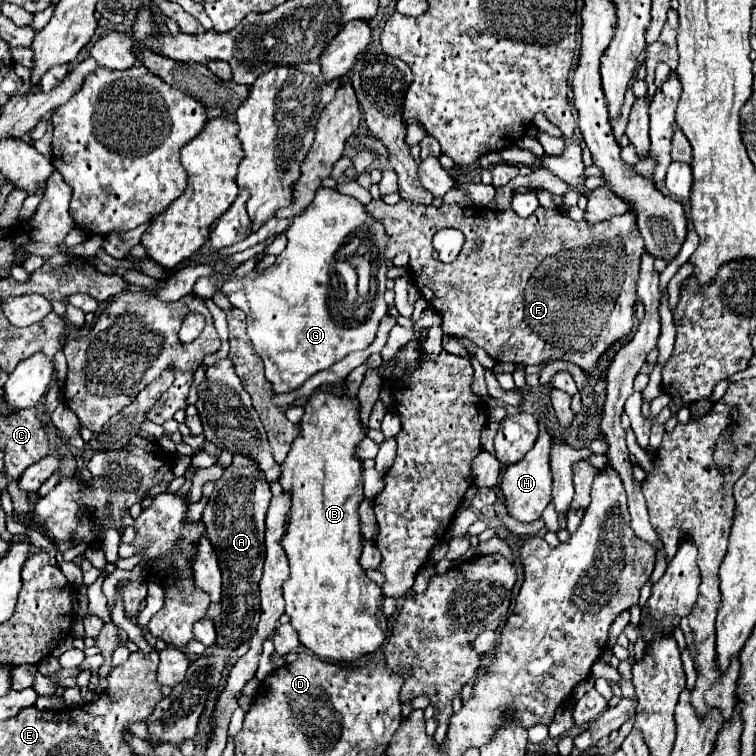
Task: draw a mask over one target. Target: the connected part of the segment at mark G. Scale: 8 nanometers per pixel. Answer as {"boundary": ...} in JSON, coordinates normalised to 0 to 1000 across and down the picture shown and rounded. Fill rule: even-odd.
{"boundary":[[[425,249],[425,251],[419,251],[417,265],[406,272],[406,278],[401,283],[390,286],[385,299],[374,307],[380,312],[380,325],[366,339],[361,352],[356,352],[348,360],[332,360],[324,368],[300,368],[300,370],[263,368],[255,381],[255,389],[266,392],[266,394],[279,394],[284,389],[284,384],[290,381],[298,386],[298,392],[303,394],[303,399],[311,407],[319,407],[324,413],[327,444],[335,452],[335,460],[340,463],[340,468],[345,471],[348,484],[351,484],[351,497],[356,500],[356,505],[366,521],[396,513],[414,495],[454,476],[462,466],[483,463],[493,452],[504,421],[512,415],[512,402],[507,397],[509,373],[512,373],[512,347],[509,347],[507,336],[499,339],[499,349],[501,349],[499,368],[493,370],[493,378],[485,392],[470,392],[470,397],[462,397],[462,394],[451,397],[448,392],[440,394],[440,389],[438,389],[438,386],[443,386],[443,384],[438,384],[438,354],[440,354],[443,336],[454,325],[456,315],[472,304],[485,304],[488,320],[493,320],[499,328],[511,328],[509,299],[504,291],[493,288],[493,283],[483,275],[483,270],[478,270],[467,259],[456,259],[438,249]]]}

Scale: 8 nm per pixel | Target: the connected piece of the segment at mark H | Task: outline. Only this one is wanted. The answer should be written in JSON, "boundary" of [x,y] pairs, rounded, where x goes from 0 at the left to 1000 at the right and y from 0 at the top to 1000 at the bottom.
{"boundary":[[[716,550],[713,556],[713,579],[708,585],[708,590],[681,614],[676,614],[665,632],[663,632],[663,651],[671,661],[671,675],[679,685],[689,688],[689,690],[705,690],[710,685],[716,685],[716,677],[721,675],[721,669],[729,664],[729,587],[731,587],[731,577],[724,566],[721,550]]]}

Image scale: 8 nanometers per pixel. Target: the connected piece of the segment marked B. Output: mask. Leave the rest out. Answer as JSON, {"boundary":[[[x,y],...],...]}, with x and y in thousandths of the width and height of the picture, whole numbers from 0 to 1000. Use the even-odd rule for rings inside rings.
{"boundary":[[[459,503],[419,513],[401,540],[403,548],[396,558],[398,571],[385,587],[369,632],[374,651],[385,659],[377,706],[372,714],[385,751],[382,765],[374,770],[377,812],[385,817],[385,825],[393,833],[401,854],[406,854],[414,865],[425,870],[462,876],[480,865],[496,862],[509,847],[512,836],[512,817],[501,807],[507,799],[507,783],[491,765],[485,765],[483,751],[475,746],[480,730],[480,709],[472,672],[480,664],[483,653],[478,648],[480,611],[478,606],[472,606],[470,595],[472,587],[485,577],[485,566],[478,563],[478,553],[472,550],[475,526],[462,524]],[[446,511],[454,511],[451,521],[440,519]]]}

